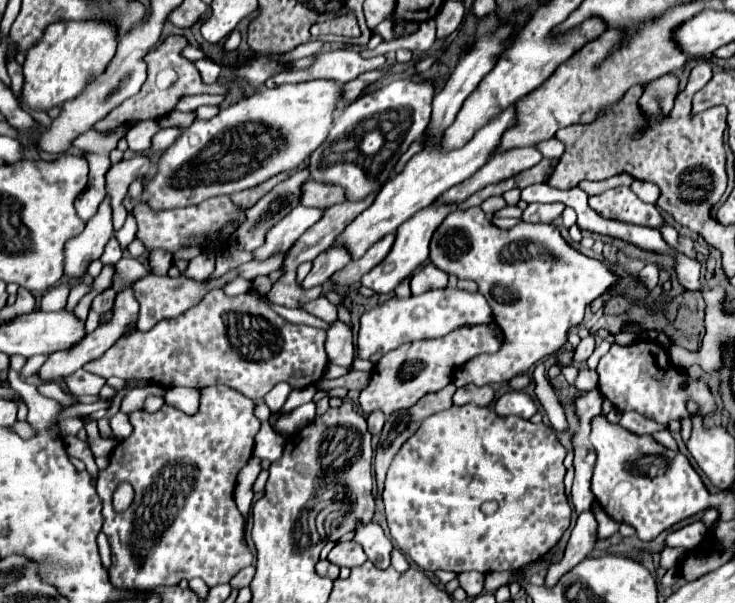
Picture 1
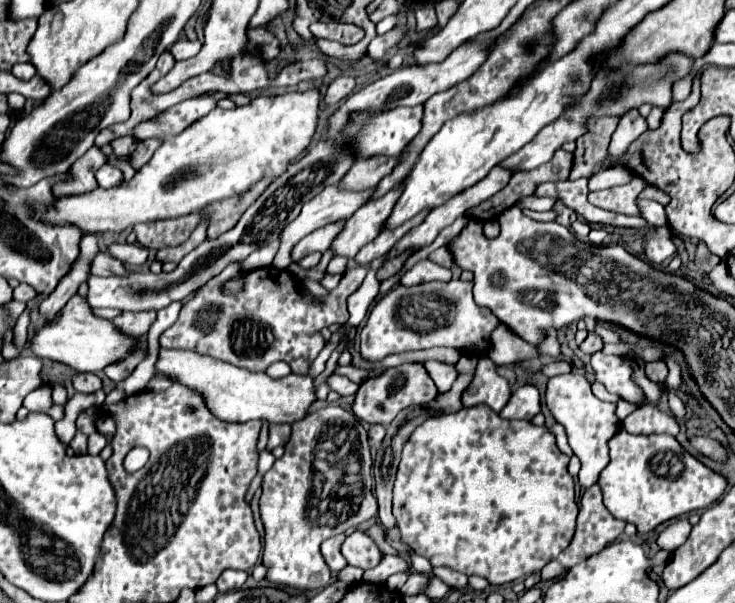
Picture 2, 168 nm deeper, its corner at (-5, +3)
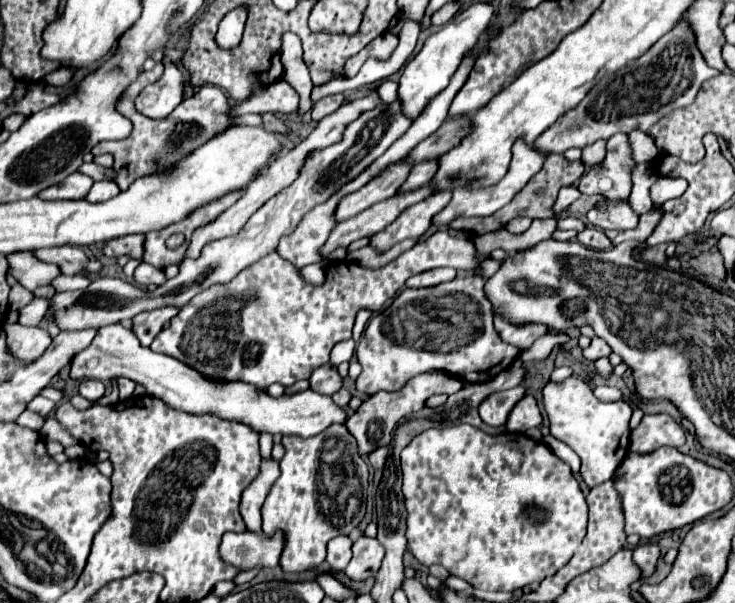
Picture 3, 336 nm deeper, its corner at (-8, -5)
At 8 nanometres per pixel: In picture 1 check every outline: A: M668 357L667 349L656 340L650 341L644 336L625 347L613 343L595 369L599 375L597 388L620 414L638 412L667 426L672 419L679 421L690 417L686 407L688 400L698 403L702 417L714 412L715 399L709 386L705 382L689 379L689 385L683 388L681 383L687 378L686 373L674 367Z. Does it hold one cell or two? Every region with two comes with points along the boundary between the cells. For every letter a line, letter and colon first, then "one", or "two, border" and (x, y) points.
A: one

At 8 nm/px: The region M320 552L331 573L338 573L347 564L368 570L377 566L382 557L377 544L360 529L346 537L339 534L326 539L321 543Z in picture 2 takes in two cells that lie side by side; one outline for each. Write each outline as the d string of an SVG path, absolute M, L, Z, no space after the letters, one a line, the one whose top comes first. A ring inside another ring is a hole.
M355 529L353 534L344 538L340 551L349 565L362 568L363 571L377 566L382 557L377 544L360 529Z
M339 534L326 539L321 543L321 555L323 556L325 563L327 563L327 566L329 566L331 573L338 573L348 564L348 562L345 561L344 556L341 555L340 551L344 538L346 538L344 534Z

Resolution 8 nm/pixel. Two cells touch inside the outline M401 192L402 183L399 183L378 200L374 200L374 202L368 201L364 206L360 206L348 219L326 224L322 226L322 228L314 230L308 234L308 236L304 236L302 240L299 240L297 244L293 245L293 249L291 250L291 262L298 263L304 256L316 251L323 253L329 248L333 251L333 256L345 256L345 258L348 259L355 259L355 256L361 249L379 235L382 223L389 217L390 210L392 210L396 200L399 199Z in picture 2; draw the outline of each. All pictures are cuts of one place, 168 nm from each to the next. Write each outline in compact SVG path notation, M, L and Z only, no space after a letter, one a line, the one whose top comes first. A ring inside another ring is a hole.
M399 183L378 200L368 201L360 206L346 219L344 229L337 234L330 247L333 256L355 259L361 249L379 235L382 223L389 217L401 192L402 183Z
M338 220L332 224L326 224L317 230L314 230L308 236L304 236L297 244L293 245L291 250L291 262L299 262L304 256L313 252L325 252L332 246L333 240L337 234L344 229L346 220Z

